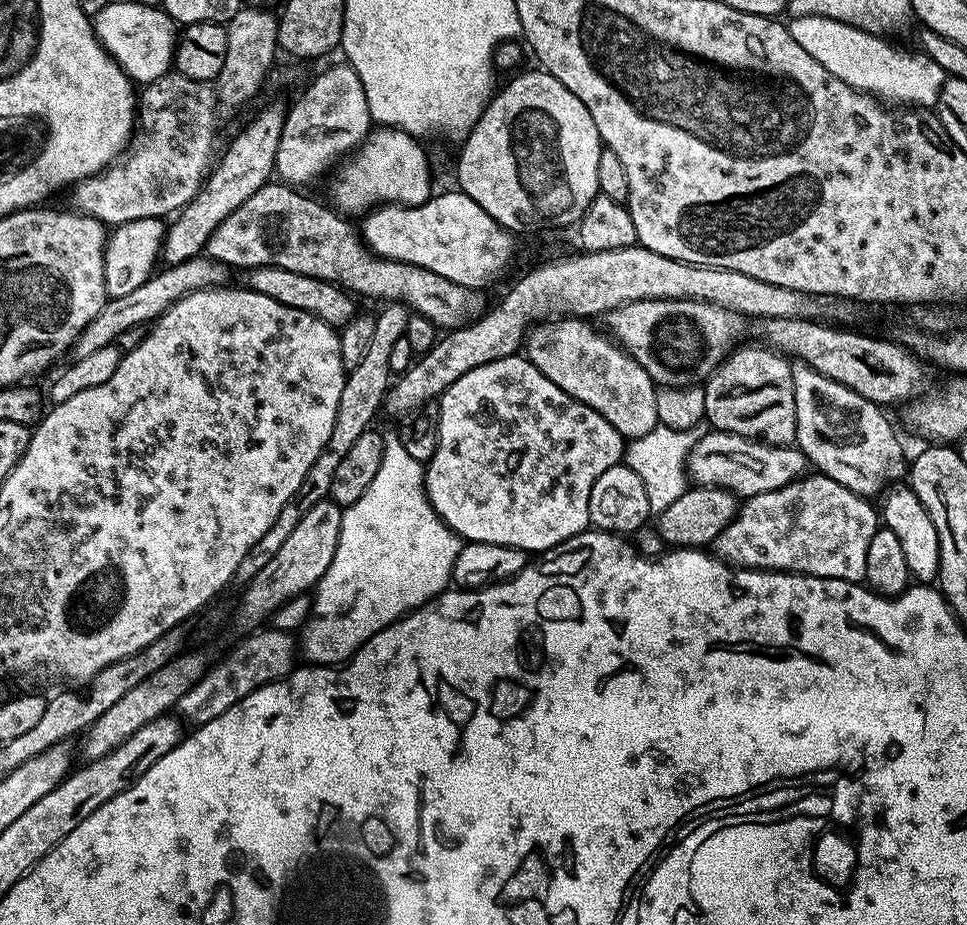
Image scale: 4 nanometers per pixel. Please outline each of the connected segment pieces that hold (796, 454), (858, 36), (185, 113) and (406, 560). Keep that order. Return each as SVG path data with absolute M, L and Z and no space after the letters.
M708 430L705 436L701 435L688 455L688 478L693 485L701 488L725 488L738 498L766 494L766 490L778 490L799 480L809 468L804 453L795 446L780 447L715 430Z
M797 16L788 24L788 32L794 38L794 42L798 42L798 46L802 46L806 54L810 54L810 58L814 58L814 62L822 62L822 66L826 66L826 70L830 70L834 78L842 78L842 82L846 82L851 88L867 92L868 95L892 106L919 106L928 110L939 101L946 77L942 66L938 66L938 62L924 55L923 51L907 52L904 48L895 48L891 39L871 36L869 32L863 32L854 26L821 16Z
M175 70L159 76L153 84L143 85L138 96L138 131L127 149L104 171L81 180L71 189L71 207L83 216L101 220L105 226L134 222L138 218L168 218L179 212L200 193L200 188L213 167L214 157L217 155L216 107L216 89L211 83L186 78Z
M388 434L384 436L382 466L378 466L378 474L374 474L374 482L370 482L366 494L362 494L362 498L358 498L358 502L354 502L350 507L344 509L344 521L340 524L340 537L338 538L338 546L334 550L334 558L330 562L326 574L322 574L322 578L316 583L312 610L308 614L308 619L304 621L304 627L298 636L298 644L302 649L303 659L304 656L308 659L305 661L316 666L343 665L352 659L353 654L367 640L374 638L374 634L378 634L383 628L400 619L401 616L408 615L413 608L422 607L449 587L452 571L454 570L454 558L458 558L462 541L458 533L450 526L446 526L446 522L442 522L440 515L433 510L432 504L428 500L428 491L424 488L424 470L425 465L421 461L410 458L409 452L402 446L399 435L392 434L390 436Z

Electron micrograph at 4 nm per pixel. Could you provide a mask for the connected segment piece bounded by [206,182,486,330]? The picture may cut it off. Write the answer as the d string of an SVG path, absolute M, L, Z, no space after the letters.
M283 182L262 186L258 194L246 198L246 202L210 234L207 255L232 270L278 266L329 280L357 297L407 304L413 313L425 316L440 330L461 328L485 311L486 303L477 289L458 286L430 270L403 264L401 260L384 260L364 243L361 233L357 229L355 232L335 207L319 204L300 192L303 191Z

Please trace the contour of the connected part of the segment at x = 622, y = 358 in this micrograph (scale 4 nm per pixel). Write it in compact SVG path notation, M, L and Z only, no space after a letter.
M568 318L563 324L565 332L553 338L552 349L540 364L542 374L546 374L554 386L602 414L602 418L606 418L606 422L610 422L610 426L624 437L650 434L658 423L658 409L654 406L658 386L650 374L646 374L636 359L607 335L599 336L588 325L591 323L580 318Z

